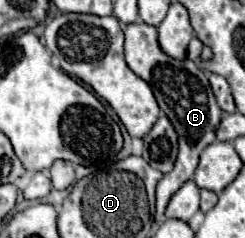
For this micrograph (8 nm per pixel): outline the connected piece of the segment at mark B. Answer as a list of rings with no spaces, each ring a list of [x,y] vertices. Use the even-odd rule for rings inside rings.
[[[146,23],[124,25],[124,55],[128,67],[150,85],[160,109],[166,113],[166,117],[178,133],[178,157],[174,169],[166,173],[156,187],[155,218],[160,219],[164,215],[170,195],[174,195],[174,191],[178,191],[178,187],[182,187],[182,183],[186,183],[194,175],[200,153],[216,139],[214,131],[222,119],[222,109],[218,107],[214,93],[210,91],[208,75],[204,71],[198,71],[198,65],[194,61],[170,59],[158,47],[156,27]]]

